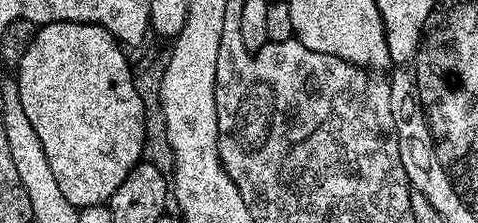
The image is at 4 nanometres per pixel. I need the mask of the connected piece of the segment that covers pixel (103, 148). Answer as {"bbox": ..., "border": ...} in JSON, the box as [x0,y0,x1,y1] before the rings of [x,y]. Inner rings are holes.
{"bbox":[16,22,146,207],"border":[[[48,22],[39,25],[34,31],[32,44],[28,44],[28,52],[24,52],[24,60],[20,60],[16,67],[16,81],[20,104],[24,108],[24,116],[28,116],[28,124],[36,128],[36,136],[40,136],[40,144],[44,144],[44,156],[48,156],[48,165],[56,175],[56,184],[60,192],[64,192],[64,200],[76,207],[101,206],[120,188],[124,176],[132,172],[137,162],[143,161],[142,145],[146,139],[144,132],[144,104],[136,92],[134,83],[135,71],[130,71],[130,62],[126,59],[127,51],[120,45],[118,39],[112,37],[103,26],[94,26],[91,22]]]}

